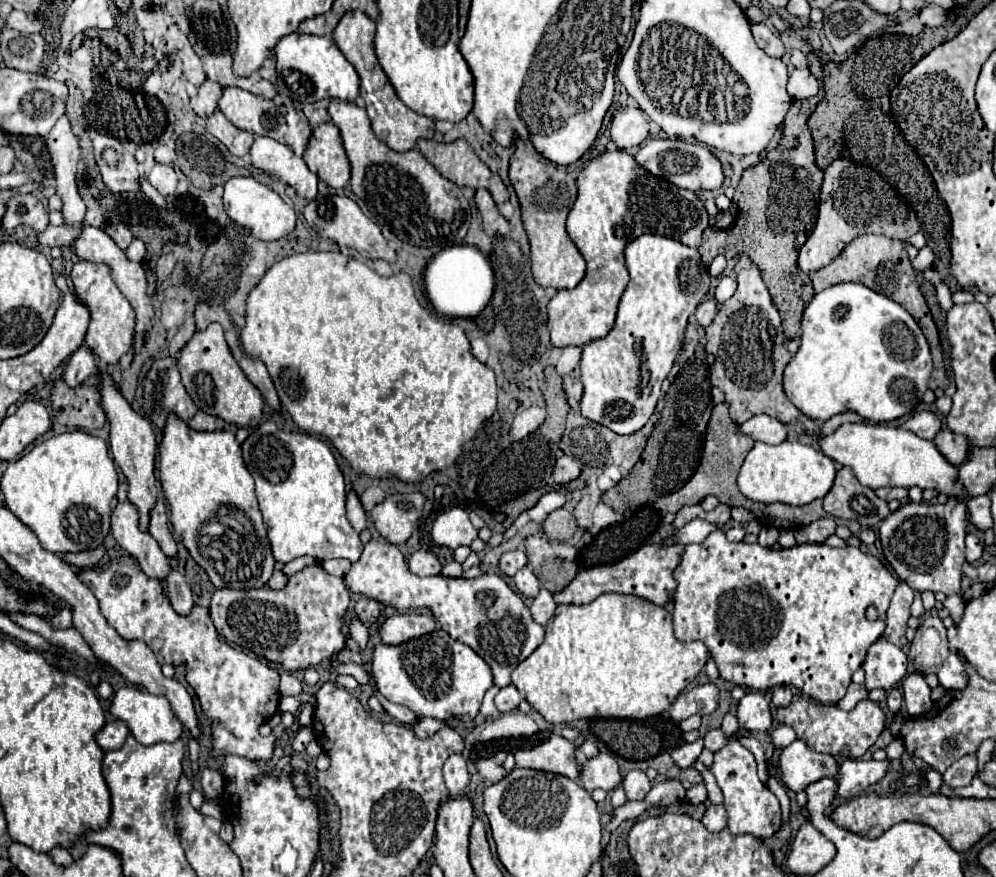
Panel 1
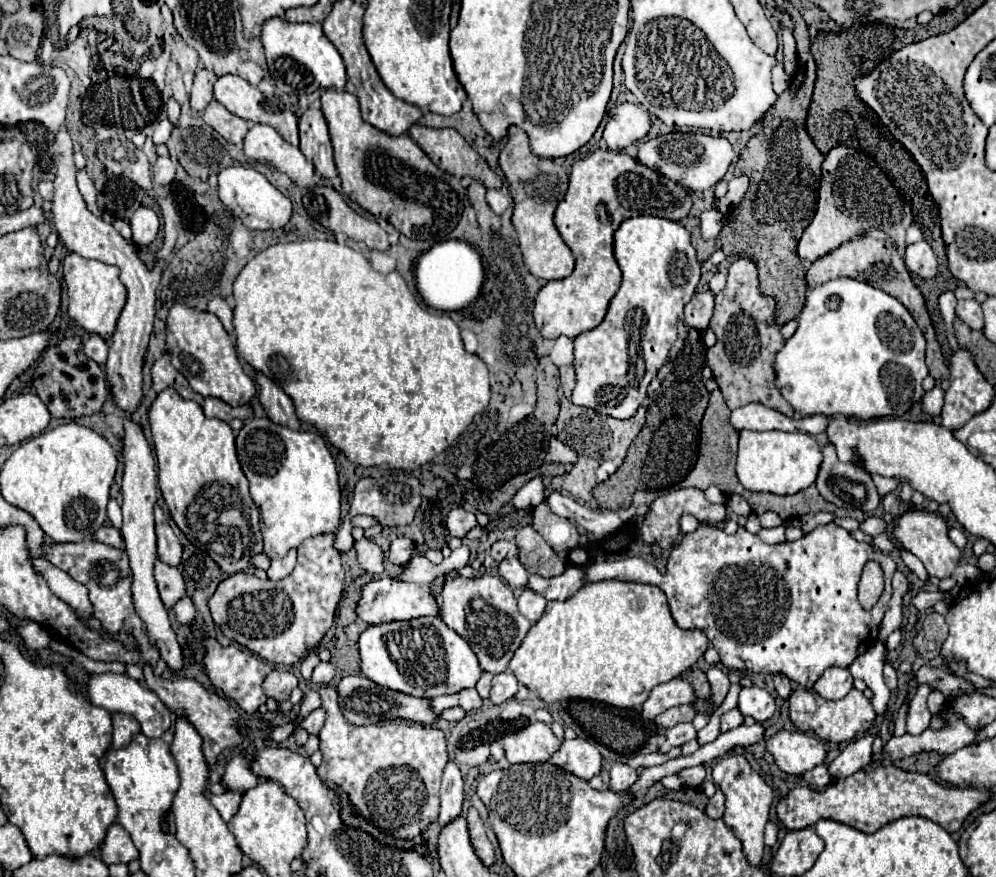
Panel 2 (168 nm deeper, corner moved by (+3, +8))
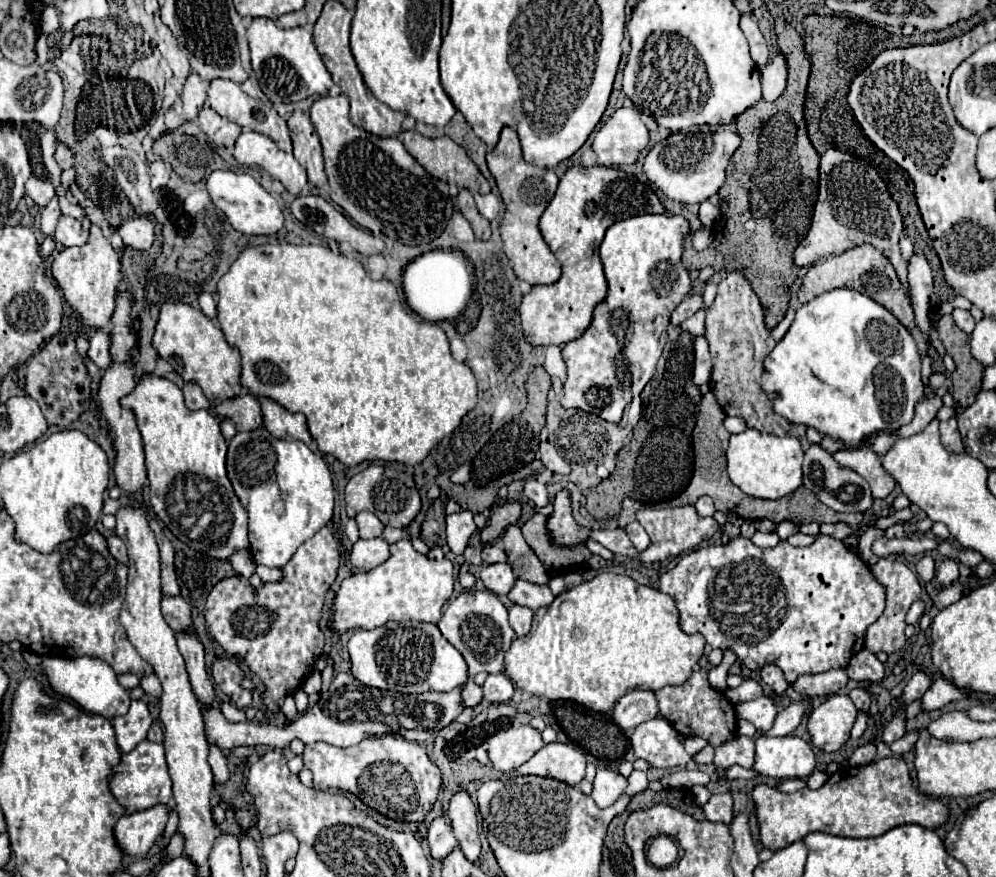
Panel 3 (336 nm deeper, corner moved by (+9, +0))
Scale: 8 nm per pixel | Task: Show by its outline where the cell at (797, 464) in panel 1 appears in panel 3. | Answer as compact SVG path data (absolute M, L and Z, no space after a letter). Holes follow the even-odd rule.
M748 428L740 434L730 436L730 444L726 450L728 476L748 496L776 500L792 494L798 486L802 486L802 456L804 452L798 438L780 438L772 434L760 434L758 430Z

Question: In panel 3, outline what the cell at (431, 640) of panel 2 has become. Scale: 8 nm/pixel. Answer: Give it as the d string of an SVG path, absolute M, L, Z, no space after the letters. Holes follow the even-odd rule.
M388 622L384 626L372 630L356 630L347 644L352 674L366 686L392 690L402 694L420 694L420 692L450 692L454 686L464 684L468 680L468 668L464 664L462 654L442 636L436 624L426 622Z

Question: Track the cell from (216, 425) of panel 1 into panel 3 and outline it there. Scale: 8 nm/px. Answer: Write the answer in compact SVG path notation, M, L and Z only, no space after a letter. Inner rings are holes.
M240 394L238 398L230 398L214 406L212 410L218 418L232 418L238 432L256 430L262 426L262 408L260 402L252 394Z

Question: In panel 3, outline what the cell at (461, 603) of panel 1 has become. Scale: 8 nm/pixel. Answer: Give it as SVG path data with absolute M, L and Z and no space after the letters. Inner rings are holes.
M470 590L450 600L446 604L442 620L438 622L438 628L444 634L444 638L464 656L470 678L474 678L478 672L488 672L488 674L502 672L504 654L508 652L512 640L516 638L514 630L508 624L508 612L504 604L498 600L496 594L488 590L486 592Z

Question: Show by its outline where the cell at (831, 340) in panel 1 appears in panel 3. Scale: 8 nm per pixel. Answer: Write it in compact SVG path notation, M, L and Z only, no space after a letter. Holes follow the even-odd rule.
M850 288L824 292L796 310L786 336L764 360L762 388L772 400L776 414L784 416L788 422L804 424L816 428L824 436L842 440L848 450L860 448L868 436L876 432L892 432L908 424L924 392L920 354L912 334L884 306Z

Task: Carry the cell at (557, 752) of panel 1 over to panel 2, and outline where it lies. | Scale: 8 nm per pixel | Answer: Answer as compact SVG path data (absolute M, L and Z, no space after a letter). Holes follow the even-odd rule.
M530 722L524 730L504 738L504 750L510 764L546 762L552 754L556 754L556 750L560 750L560 740L548 724Z

